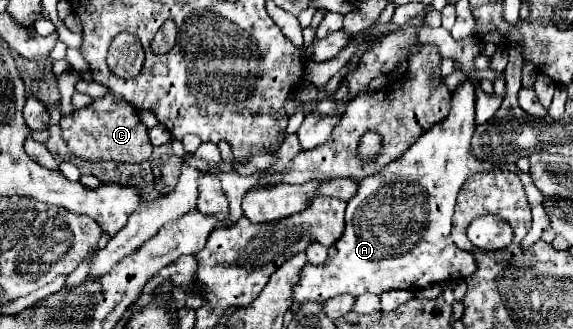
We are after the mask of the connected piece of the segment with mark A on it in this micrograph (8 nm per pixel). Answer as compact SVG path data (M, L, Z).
M470 80L462 82L452 92L450 112L440 124L432 126L424 136L412 144L404 156L384 166L380 172L364 178L356 196L346 208L346 230L340 242L328 250L328 262L322 266L306 264L300 270L300 280L292 288L292 302L324 302L338 294L382 294L388 290L416 290L438 282L456 282L470 276L476 270L476 260L470 252L460 250L451 238L452 217L458 190L464 180L476 172L482 172L488 162L478 162L470 154L470 140L474 134L474 104L476 88Z

